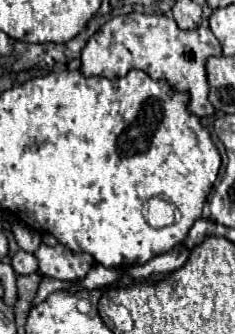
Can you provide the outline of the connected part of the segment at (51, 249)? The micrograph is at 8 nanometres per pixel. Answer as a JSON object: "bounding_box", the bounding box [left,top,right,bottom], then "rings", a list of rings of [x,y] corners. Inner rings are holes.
{"bounding_box":[35,244,95,280],"rings":[[[41,244],[35,256],[39,260],[39,272],[59,280],[85,278],[85,274],[95,262],[91,254],[75,254],[67,250],[63,244],[57,244],[57,246]]]}

